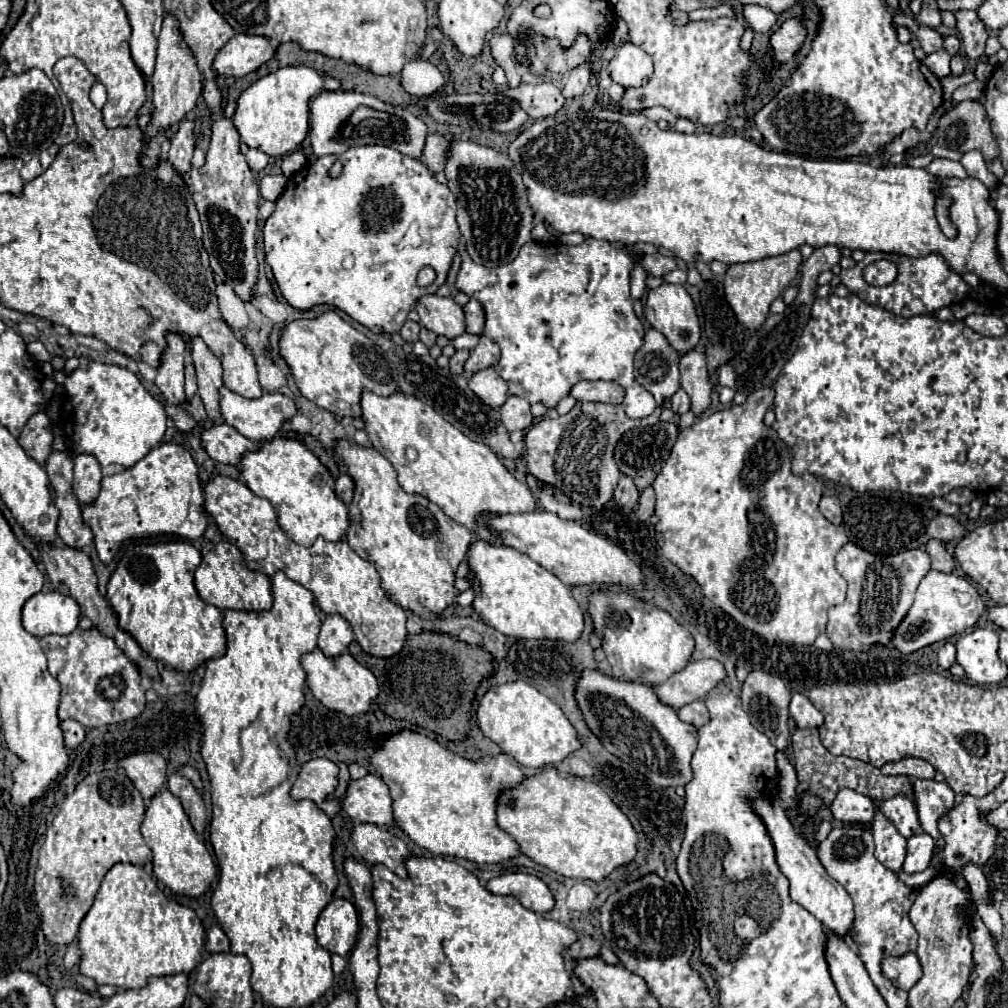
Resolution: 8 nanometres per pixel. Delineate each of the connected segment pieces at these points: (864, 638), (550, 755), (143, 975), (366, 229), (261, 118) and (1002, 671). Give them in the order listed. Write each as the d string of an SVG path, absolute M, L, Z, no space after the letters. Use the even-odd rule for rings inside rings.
M849 541L835 555L835 569L847 581L847 599L843 605L835 605L827 611L829 621L825 633L831 639L833 647L847 651L869 651L873 647L891 645L895 629L901 625L913 605L917 585L931 567L927 551L921 547L881 559Z
M511 681L503 685L493 685L477 707L477 727L493 743L501 747L503 753L511 755L519 765L525 767L545 767L563 761L569 753L579 749L575 727L563 715L547 695L539 693L525 681Z
M117 863L107 871L91 909L81 921L77 933L77 947L81 951L79 973L95 979L97 985L141 989L143 985L147 985L147 977L177 975L183 971L191 973L203 959L203 945L205 945L205 929L193 909L165 895L159 889L157 881L143 871L143 867L131 863Z
M385 145L351 147L341 157L319 157L289 177L285 191L277 199L277 209L263 227L265 261L273 271L281 295L293 307L311 309L317 303L333 305L373 333L393 335L407 321L407 313L415 309L415 301L427 293L435 293L445 283L455 245L461 237L455 211L455 195L447 185L437 183L421 161ZM337 159L343 163L343 171L339 177L329 177L329 169ZM385 191L391 193L399 207L397 221L389 225L385 223ZM423 267L431 267L437 275L425 289L417 287L417 273Z
M279 67L277 71L257 79L239 99L233 125L241 135L241 143L267 155L287 155L295 151L309 131L309 101L323 91L323 77L309 67Z
M977 627L971 633L961 635L955 645L957 645L957 663L965 669L965 675L973 683L995 685L995 683L999 683L999 681L1003 681L1007 677L1007 665L997 655L997 645L999 645L997 631L993 631L989 627Z

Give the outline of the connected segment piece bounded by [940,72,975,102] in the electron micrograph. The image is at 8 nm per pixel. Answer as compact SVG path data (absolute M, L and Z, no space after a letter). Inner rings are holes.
M967 72L957 77L947 76L942 78L940 81L943 91L943 100L946 102L952 102L952 94L955 91L955 89L961 85L970 83L974 79L975 75L972 72Z

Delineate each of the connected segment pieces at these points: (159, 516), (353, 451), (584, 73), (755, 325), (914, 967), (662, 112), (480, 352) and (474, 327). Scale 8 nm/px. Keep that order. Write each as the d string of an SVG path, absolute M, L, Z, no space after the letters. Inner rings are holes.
M165 443L151 449L133 467L103 477L97 499L81 505L83 523L89 525L95 539L97 555L109 563L123 541L155 535L177 535L183 539L199 539L207 527L203 509L203 489L197 477L197 465L189 451L177 443Z
M337 439L335 457L345 465L347 475L355 483L345 541L375 565L389 599L423 619L433 619L445 607L453 607L459 595L453 587L455 569L467 555L467 545L473 537L471 531L447 517L427 497L405 493L397 483L393 465L375 447Z
M583 63L583 65L575 67L575 69L569 73L569 79L567 79L567 83L565 83L563 91L561 91L563 97L565 97L565 99L573 99L573 97L583 95L585 87L587 87L587 83L589 83L589 77L591 77L591 73L589 73L589 63Z
M795 249L791 253L785 255L777 255L777 257L765 257L761 261L751 261L751 263L735 263L729 265L727 273L725 273L725 281L723 281L723 289L725 289L725 299L729 303L729 307L733 309L737 321L745 327L745 329L759 329L763 325L763 321L769 315L769 305L781 297L781 293L791 285L791 281L797 277L799 273L799 265L801 265L801 253Z
M907 953L903 957L887 957L881 967L883 975L899 989L911 989L921 977L921 965L915 953Z
M649 107L649 109L643 109L641 111L645 117L649 117L651 121L659 121L659 119L665 119L669 125L673 125L675 121L677 121L677 117L675 115L671 115L667 109L663 109L663 107Z
M481 335L477 347L471 351L471 357L465 363L465 377L471 377L479 369L493 367L499 361L499 347L489 337Z
M471 299L463 307L463 313L465 313L465 331L473 333L473 335L481 335L483 325L485 325L485 313L483 313L483 307L479 305L479 301Z

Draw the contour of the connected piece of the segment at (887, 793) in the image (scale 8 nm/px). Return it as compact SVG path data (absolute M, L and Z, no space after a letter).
M795 729L791 733L791 749L793 749L793 761L795 761L795 771L797 771L797 801L801 803L801 797L805 791L809 791L811 795L819 797L827 807L831 805L831 801L835 799L837 791L841 789L853 789L859 791L863 795L869 795L873 799L891 799L895 795L905 795L911 801L915 801L915 793L913 793L913 783L907 775L895 775L895 777L887 777L881 775L881 771L865 761L859 759L851 759L851 757L835 757L831 755L821 739L819 739L819 731L817 729Z

